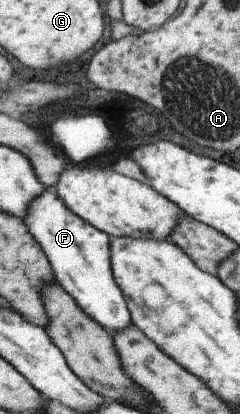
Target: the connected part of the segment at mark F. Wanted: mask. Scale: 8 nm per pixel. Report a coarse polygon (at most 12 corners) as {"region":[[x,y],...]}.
{"region":[[53,187],[25,224],[61,288],[109,330],[133,324],[108,233]]}

